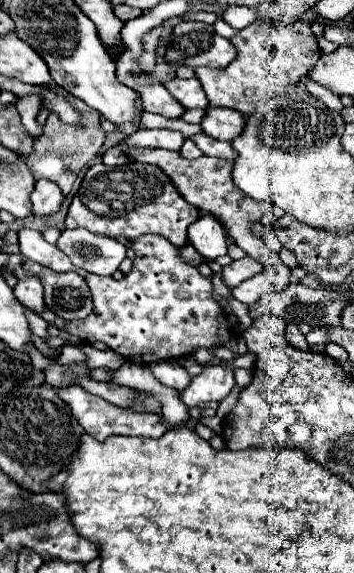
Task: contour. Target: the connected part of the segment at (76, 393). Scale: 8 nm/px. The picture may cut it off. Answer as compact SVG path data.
M70 385L70 389L54 389L66 405L70 405L74 417L78 423L84 427L84 431L98 441L104 441L110 435L132 435L132 437L159 438L166 433L167 426L156 413L138 413L138 411L128 411L122 407L116 407L88 391L84 391L80 385Z

